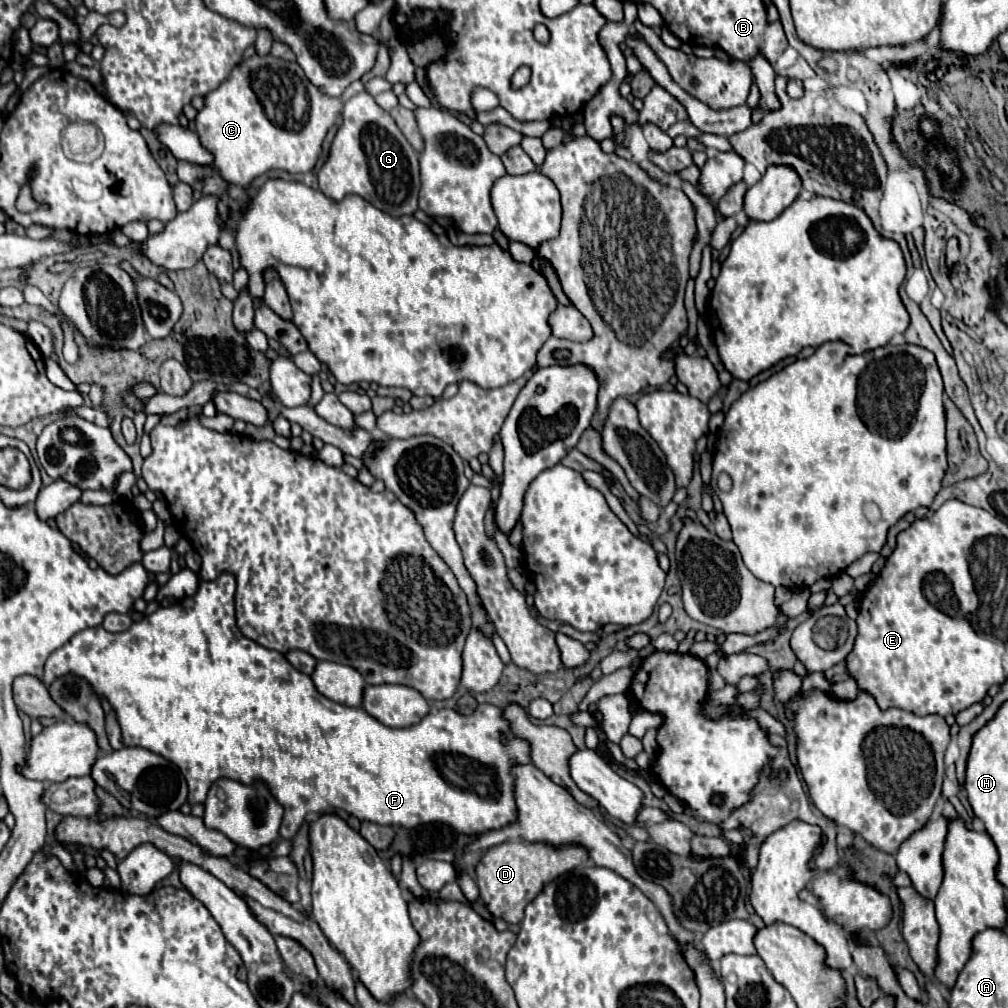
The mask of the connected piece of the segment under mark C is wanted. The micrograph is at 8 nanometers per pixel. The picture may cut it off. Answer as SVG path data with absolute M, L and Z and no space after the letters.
M254 53L248 59L238 61L224 83L204 95L204 107L196 115L196 133L206 149L216 157L216 169L232 185L250 187L250 181L258 175L264 175L272 169L282 169L288 173L308 173L318 161L320 145L326 137L326 131L334 125L336 117L342 111L342 99L328 99L320 87L316 87L294 61L284 61L274 55L260 57Z

